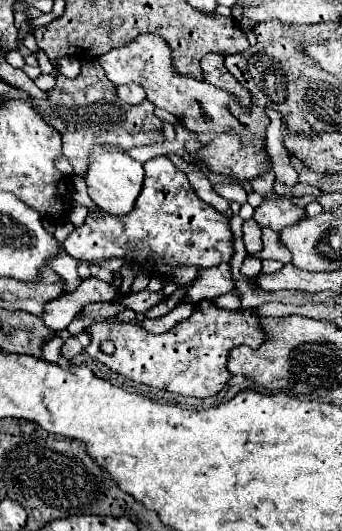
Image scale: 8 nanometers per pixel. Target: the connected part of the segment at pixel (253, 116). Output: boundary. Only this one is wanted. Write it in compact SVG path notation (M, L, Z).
M157 35L135 37L133 43L129 41L125 47L111 49L103 57L99 57L99 63L115 85L125 85L129 81L135 81L145 87L147 99L153 101L155 107L169 111L195 133L211 133L211 137L207 137L207 143L209 139L213 139L213 135L217 135L217 131L239 131L239 123L247 127L251 133L253 131L263 133L269 123L269 117L263 107L257 107L255 103L251 103L249 107L243 107L237 95L221 87L177 75L171 65L171 49Z

